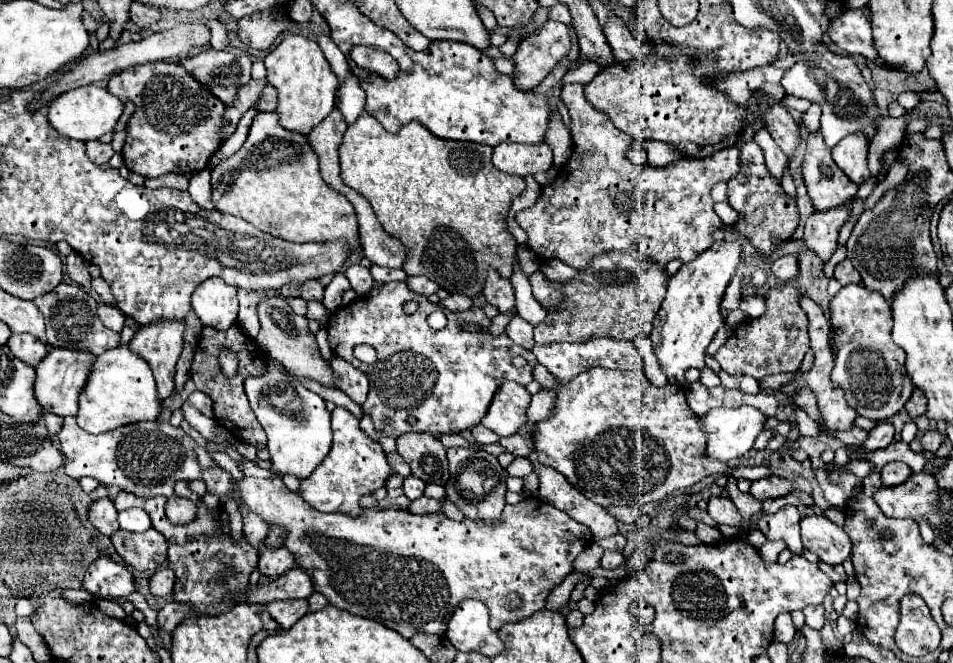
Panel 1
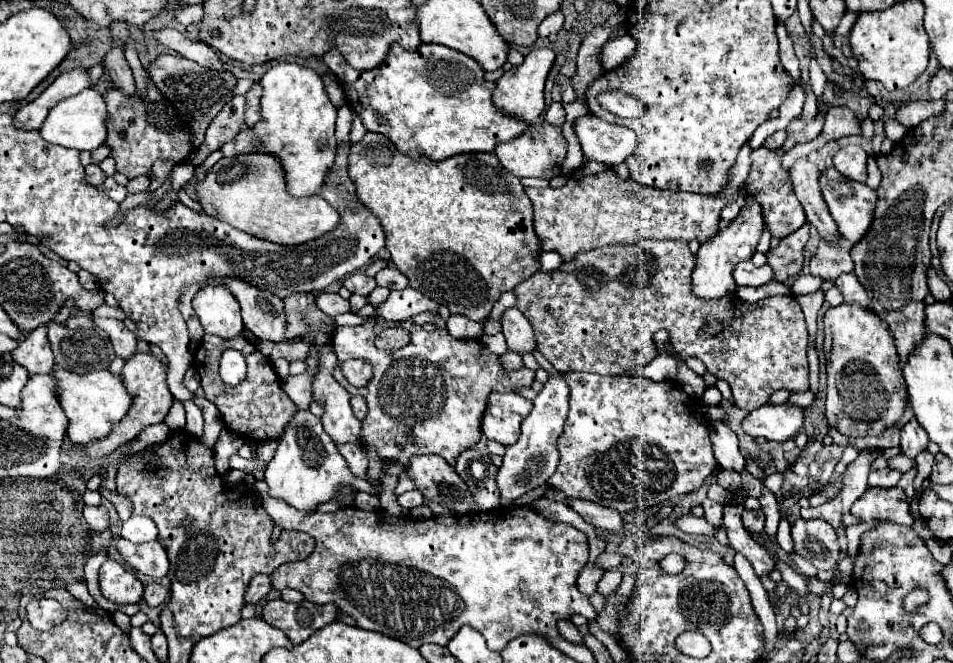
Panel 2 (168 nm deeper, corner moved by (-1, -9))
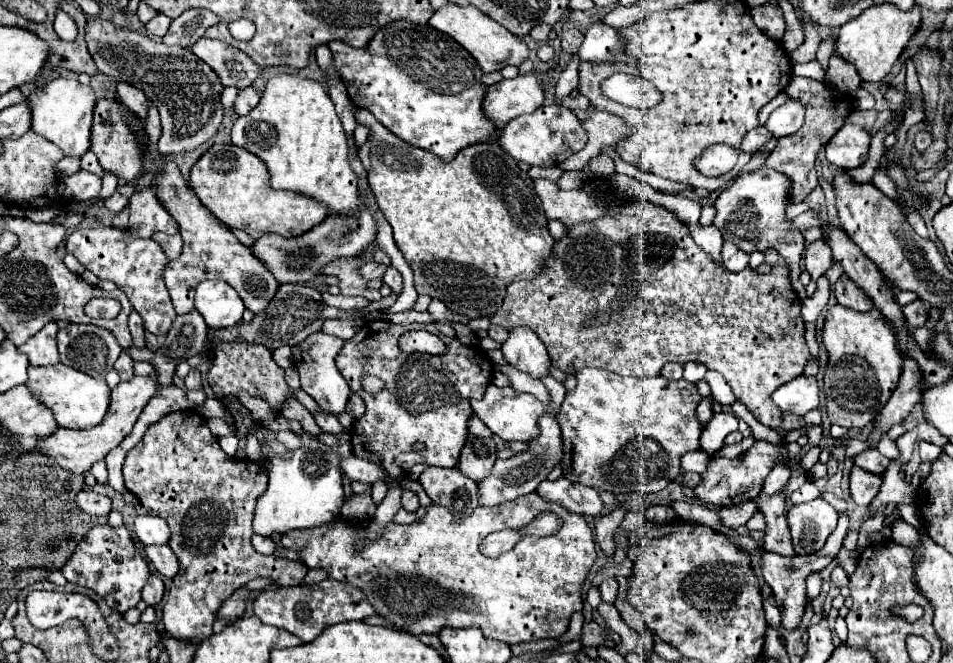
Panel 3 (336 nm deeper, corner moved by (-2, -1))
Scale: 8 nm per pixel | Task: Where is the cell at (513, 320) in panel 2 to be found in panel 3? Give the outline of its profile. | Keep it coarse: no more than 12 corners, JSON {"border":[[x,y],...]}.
{"border":[[511,329],[501,347],[507,363],[541,379],[549,355],[535,331]]}

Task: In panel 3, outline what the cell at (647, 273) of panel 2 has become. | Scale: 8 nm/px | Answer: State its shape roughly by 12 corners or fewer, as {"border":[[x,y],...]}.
{"border":[[675,213],[575,225],[491,323],[553,367],[701,361],[757,421],[809,361],[801,299]]}

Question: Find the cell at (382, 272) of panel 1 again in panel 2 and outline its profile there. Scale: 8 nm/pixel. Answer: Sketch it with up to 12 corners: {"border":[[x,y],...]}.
{"border":[[394,265],[376,275],[378,285],[390,291],[408,287],[406,275]]}

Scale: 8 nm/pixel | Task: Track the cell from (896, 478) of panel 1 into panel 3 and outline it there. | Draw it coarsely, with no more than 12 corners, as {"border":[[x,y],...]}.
{"border":[[877,449],[855,455],[855,465],[883,475],[889,459]]}

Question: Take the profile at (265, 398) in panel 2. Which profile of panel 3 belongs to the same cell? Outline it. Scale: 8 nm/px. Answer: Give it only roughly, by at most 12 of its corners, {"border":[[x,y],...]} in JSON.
{"border":[[215,341],[207,371],[213,393],[237,391],[281,411],[289,385],[271,351]]}

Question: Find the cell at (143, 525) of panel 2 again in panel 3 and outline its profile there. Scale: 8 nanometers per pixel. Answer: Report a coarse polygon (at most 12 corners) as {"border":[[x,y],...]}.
{"border":[[137,515],[133,533],[145,545],[169,541],[157,515]]}

